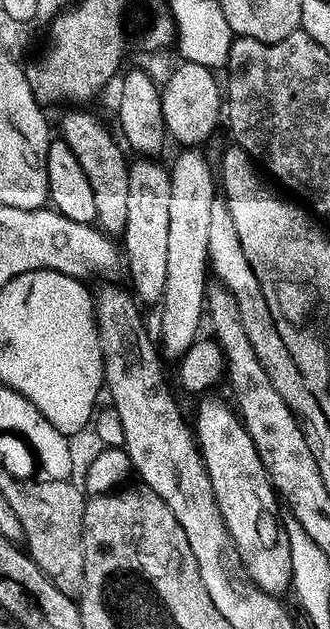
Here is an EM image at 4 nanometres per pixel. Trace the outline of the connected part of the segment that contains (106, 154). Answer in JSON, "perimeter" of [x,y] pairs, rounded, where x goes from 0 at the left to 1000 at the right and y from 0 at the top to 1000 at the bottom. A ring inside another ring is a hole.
{"perimeter":[[[258,173],[212,175],[218,176],[200,180],[182,194],[185,221],[255,270],[267,293],[279,297],[291,329],[282,342],[294,358],[321,374],[361,377],[379,370],[388,343],[391,256],[385,246],[376,248],[336,213],[273,180],[248,176]]]}

